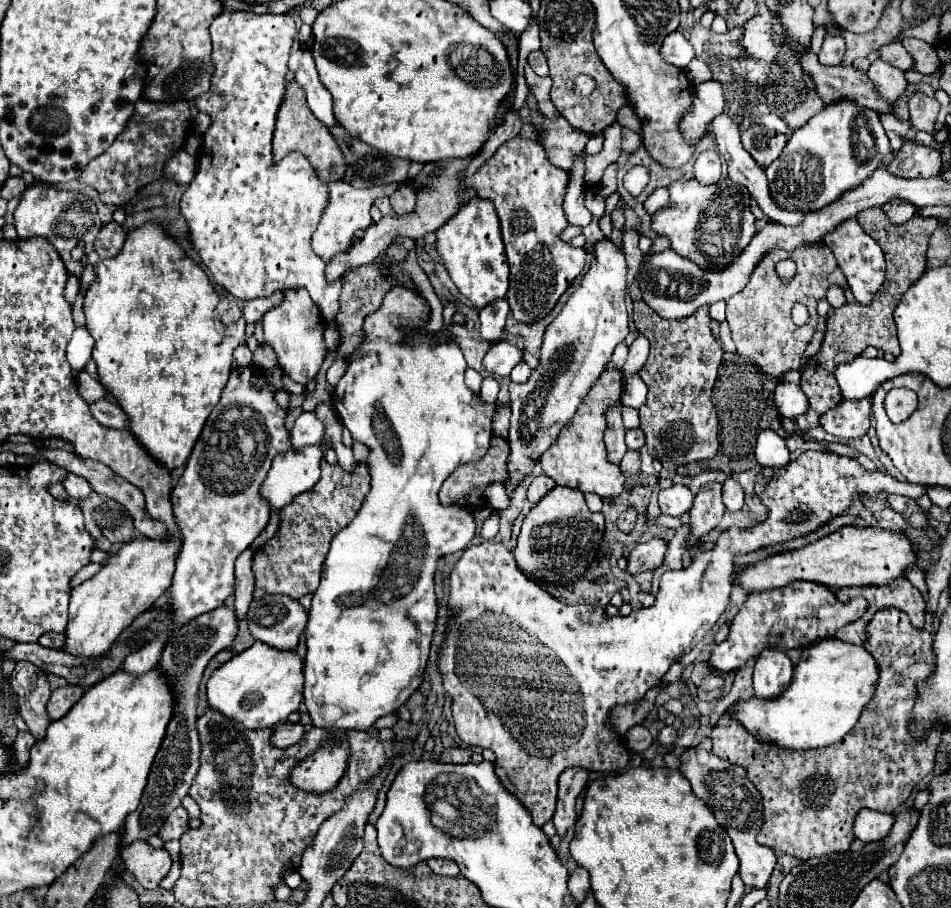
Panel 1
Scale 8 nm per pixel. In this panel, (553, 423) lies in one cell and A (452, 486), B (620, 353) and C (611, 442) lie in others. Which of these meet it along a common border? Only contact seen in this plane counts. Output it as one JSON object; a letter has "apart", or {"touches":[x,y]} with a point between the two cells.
{"A":{"touches":[507,460]},"B":{"touches":[612,354]},"C":"apart"}

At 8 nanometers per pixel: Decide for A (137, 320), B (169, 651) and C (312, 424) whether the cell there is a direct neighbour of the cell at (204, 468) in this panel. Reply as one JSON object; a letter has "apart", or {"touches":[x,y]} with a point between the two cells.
{"A":{"touches":[210,414]},"B":{"touches":[198,615]},"C":{"touches":[288,440]}}

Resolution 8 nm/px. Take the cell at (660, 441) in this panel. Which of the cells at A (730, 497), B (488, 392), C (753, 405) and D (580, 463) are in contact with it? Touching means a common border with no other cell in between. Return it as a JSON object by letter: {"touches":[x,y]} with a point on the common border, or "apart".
{"A":"apart","B":"apart","C":{"touches":[716,415]},"D":"apart"}

